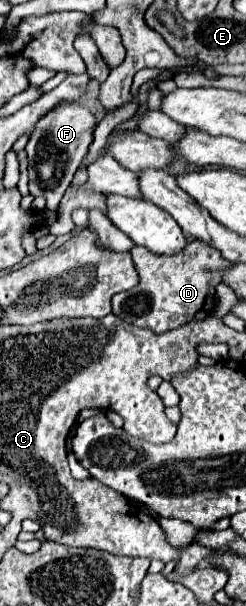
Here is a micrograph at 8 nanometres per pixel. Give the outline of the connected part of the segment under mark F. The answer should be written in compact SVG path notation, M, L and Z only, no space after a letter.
M62 101L60 105L56 105L56 109L48 111L36 123L30 135L30 141L26 145L26 153L30 159L28 163L30 193L34 197L38 195L46 197L46 207L50 211L58 211L64 191L72 183L74 173L78 171L82 159L88 155L94 129L96 129L94 113L88 107L82 107L78 103L68 103L68 101Z

